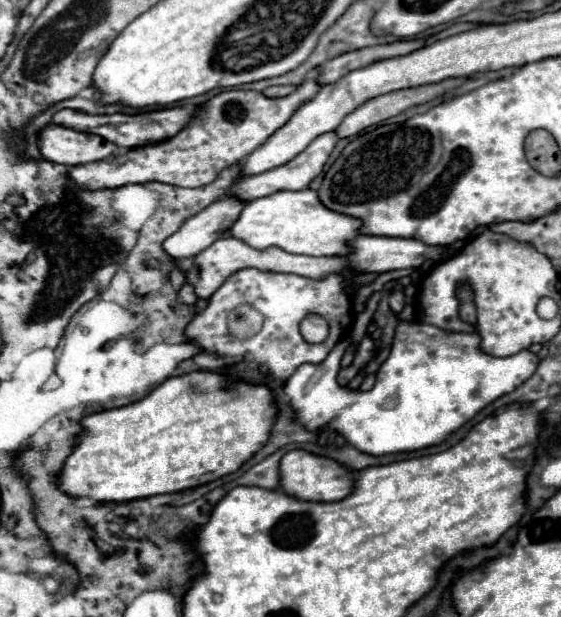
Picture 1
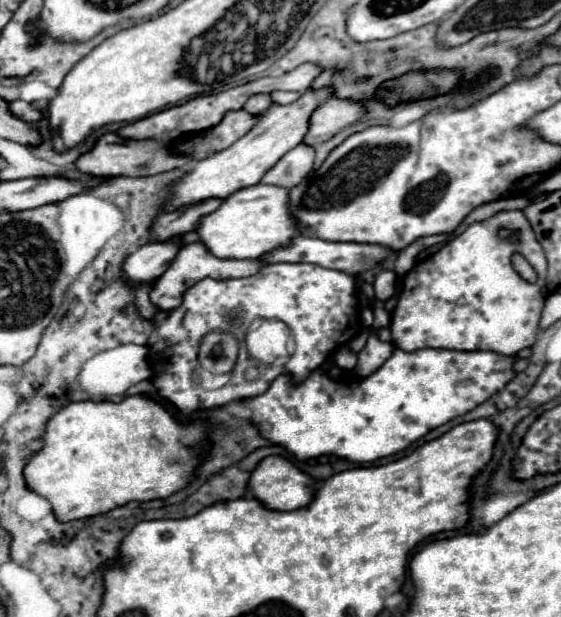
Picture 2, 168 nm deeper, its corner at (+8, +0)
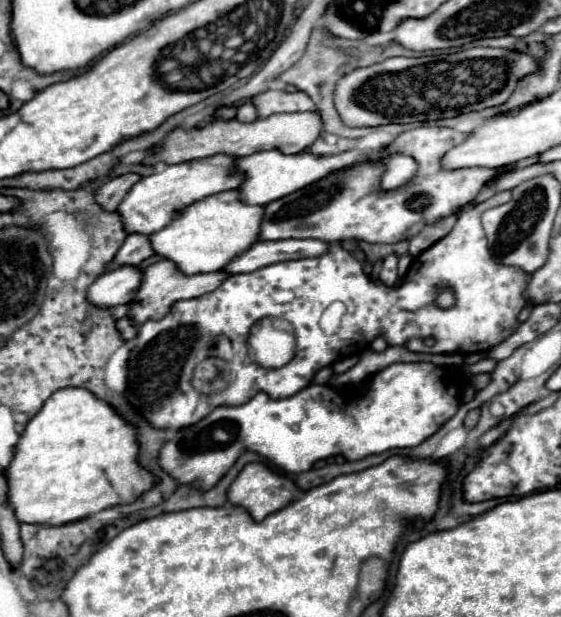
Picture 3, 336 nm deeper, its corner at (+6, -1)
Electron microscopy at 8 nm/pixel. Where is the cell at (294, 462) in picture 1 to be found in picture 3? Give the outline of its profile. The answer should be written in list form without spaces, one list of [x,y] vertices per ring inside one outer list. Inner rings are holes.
[[[253,462],[253,464],[247,464],[239,472],[239,476],[231,482],[231,486],[227,490],[227,502],[247,510],[255,522],[261,522],[267,514],[273,514],[275,510],[281,510],[283,506],[287,506],[287,502],[293,502],[295,498],[299,498],[299,494],[301,494],[301,490],[295,486],[295,482],[273,472],[265,464]]]

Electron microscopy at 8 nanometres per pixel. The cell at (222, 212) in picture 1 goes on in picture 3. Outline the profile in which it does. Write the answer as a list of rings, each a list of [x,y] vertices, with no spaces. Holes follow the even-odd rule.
[[[127,266],[101,274],[85,294],[87,304],[97,308],[113,308],[117,304],[131,302],[131,294],[135,294],[135,286],[139,286],[139,274],[135,270],[127,270]]]

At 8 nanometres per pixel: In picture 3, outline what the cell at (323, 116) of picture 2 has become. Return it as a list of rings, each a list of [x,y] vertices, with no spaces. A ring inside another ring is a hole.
[[[299,112],[299,114],[273,114],[271,118],[257,118],[255,122],[243,124],[235,120],[219,120],[211,122],[203,130],[195,130],[195,126],[179,126],[175,128],[159,146],[163,146],[163,154],[159,158],[151,158],[151,152],[145,158],[145,164],[165,162],[179,164],[187,160],[207,158],[215,154],[227,156],[243,156],[253,154],[255,150],[271,150],[271,146],[279,146],[279,150],[287,150],[287,154],[295,154],[295,150],[307,150],[323,130],[323,122],[319,122],[319,114],[315,112]]]

